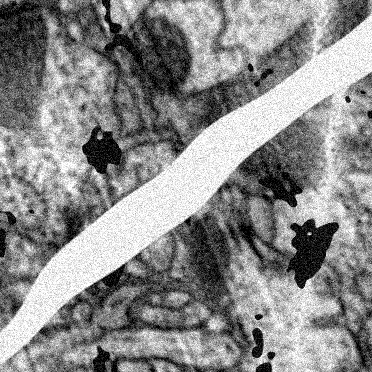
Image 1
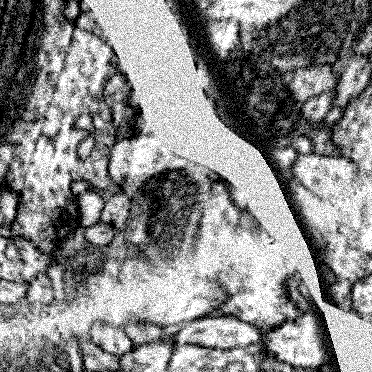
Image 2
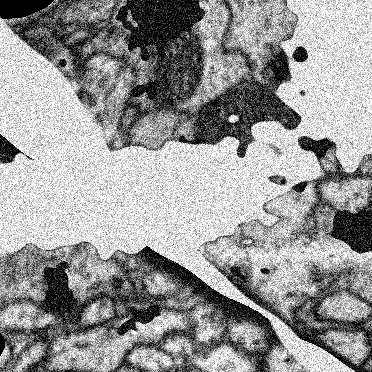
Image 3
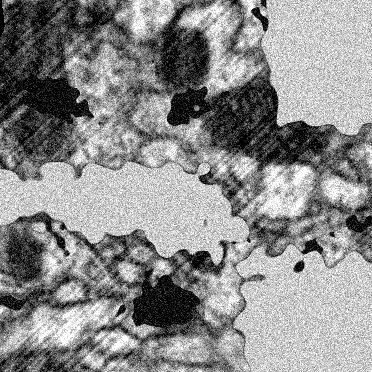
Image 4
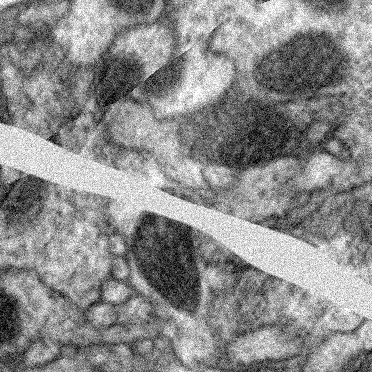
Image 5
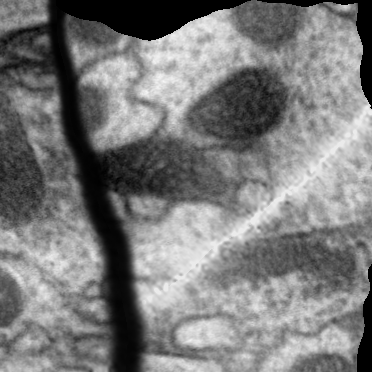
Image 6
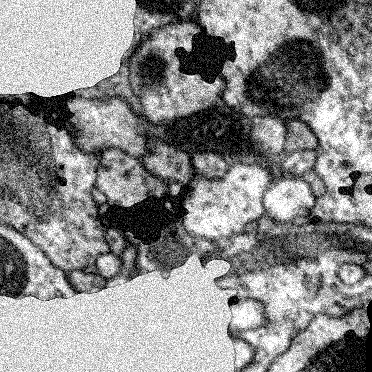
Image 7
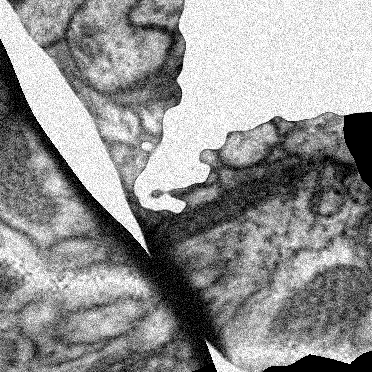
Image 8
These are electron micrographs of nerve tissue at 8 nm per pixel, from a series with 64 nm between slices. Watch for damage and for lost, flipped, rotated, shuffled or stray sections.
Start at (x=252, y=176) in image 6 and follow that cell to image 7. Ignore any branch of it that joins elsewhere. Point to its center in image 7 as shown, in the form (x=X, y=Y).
(x=299, y=137)

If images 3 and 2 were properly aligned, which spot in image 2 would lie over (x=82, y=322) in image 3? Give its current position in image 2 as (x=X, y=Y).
(x=23, y=301)

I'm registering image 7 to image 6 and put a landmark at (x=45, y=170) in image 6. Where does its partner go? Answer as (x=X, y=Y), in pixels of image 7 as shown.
(x=55, y=142)

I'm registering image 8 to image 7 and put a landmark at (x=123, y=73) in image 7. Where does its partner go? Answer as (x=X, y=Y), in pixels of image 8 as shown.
(x=62, y=46)

